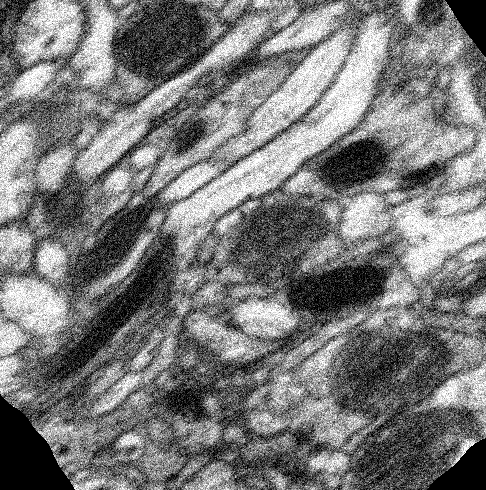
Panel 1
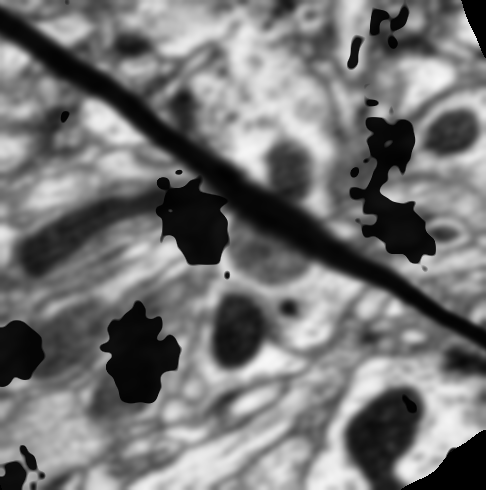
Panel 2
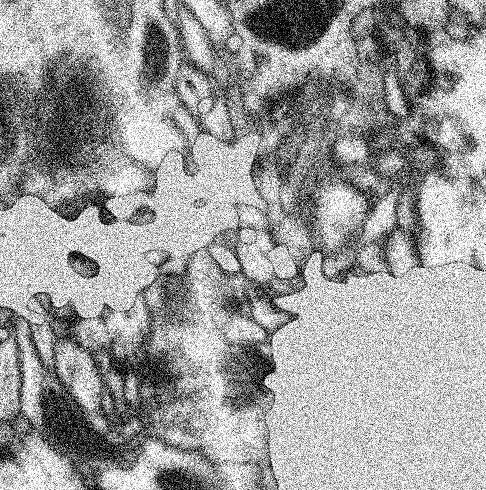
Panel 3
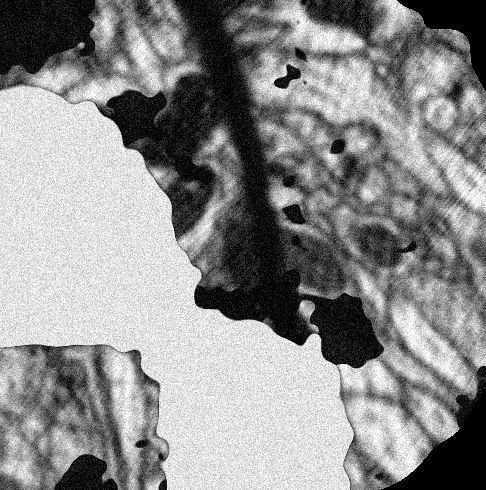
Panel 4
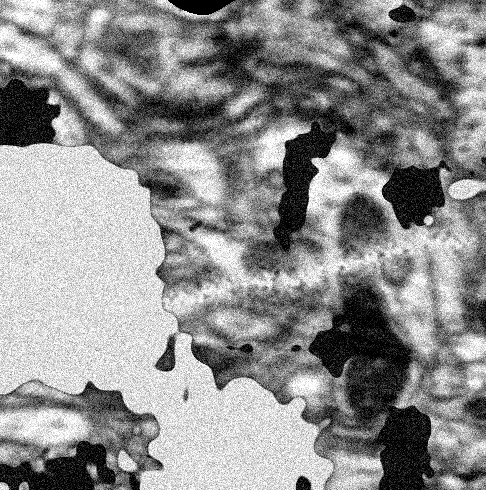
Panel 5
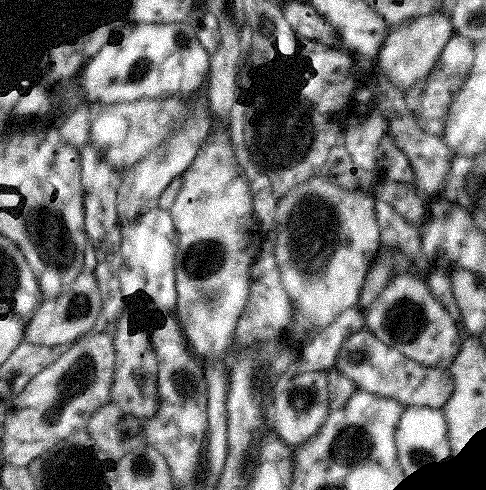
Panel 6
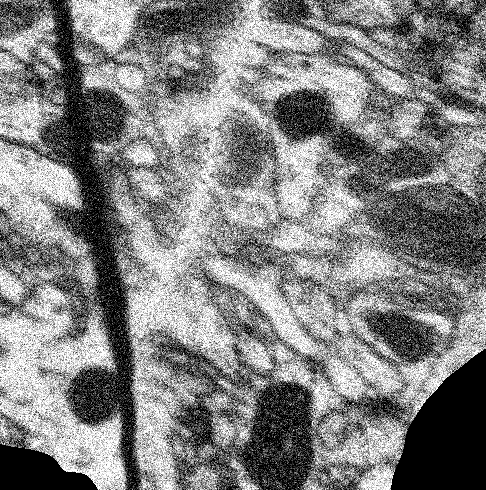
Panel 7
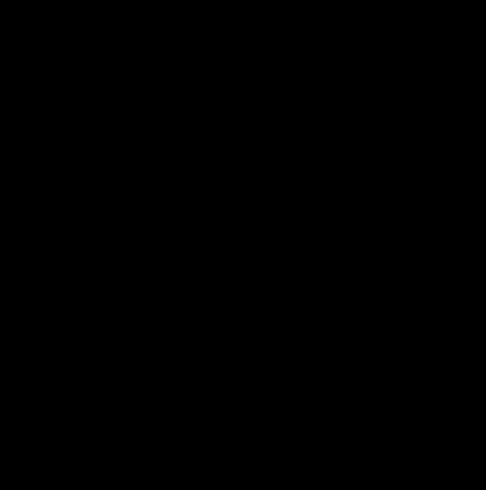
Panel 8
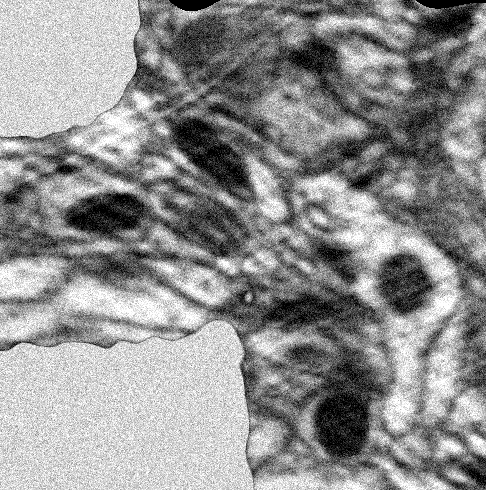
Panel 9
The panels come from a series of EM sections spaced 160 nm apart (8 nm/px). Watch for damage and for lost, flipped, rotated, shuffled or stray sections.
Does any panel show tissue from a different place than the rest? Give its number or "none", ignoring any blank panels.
6

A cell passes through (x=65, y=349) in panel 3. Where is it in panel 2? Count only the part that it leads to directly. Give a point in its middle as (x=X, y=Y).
(x=246, y=405)

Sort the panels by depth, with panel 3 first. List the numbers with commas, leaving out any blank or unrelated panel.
3, 7, 2, 4, 5, 9, 1

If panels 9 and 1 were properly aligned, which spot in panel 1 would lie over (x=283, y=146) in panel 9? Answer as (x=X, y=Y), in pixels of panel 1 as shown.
(x=305, y=356)

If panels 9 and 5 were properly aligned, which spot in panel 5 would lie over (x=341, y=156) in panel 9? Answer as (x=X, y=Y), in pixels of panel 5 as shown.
(x=301, y=109)

